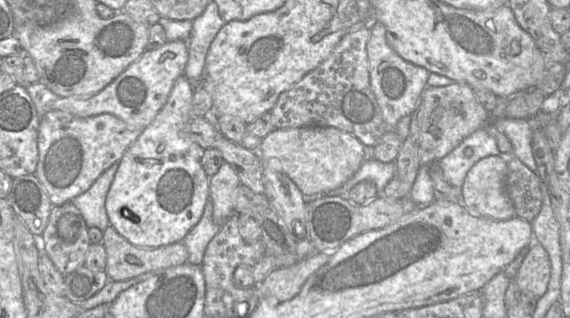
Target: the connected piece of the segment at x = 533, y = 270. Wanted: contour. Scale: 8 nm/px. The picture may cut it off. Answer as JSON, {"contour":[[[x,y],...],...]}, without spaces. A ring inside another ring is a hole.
{"contour":[[[533,241],[514,280],[521,292],[533,294],[539,299],[548,290],[550,278],[549,255],[542,245]]]}

